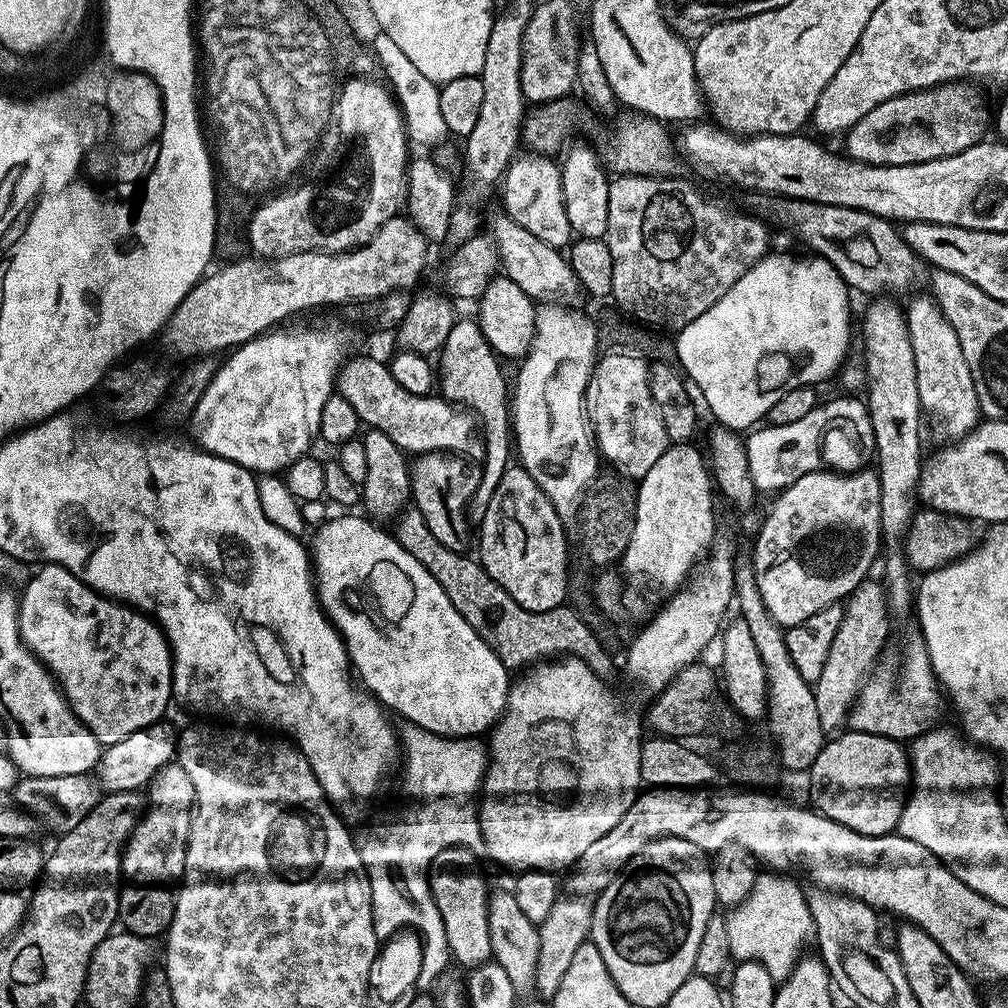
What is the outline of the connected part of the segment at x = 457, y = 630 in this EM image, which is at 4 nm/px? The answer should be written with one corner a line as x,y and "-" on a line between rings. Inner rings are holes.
356,514
340,515
344,516
336,516
333,520
326,521
317,530
312,544
310,540
310,559
314,569
314,583
316,595
320,598
320,606
324,609
325,616
331,620
332,625
340,633
340,637
343,638
344,649
348,652
348,659
359,683
375,696
389,713
401,712
402,715
408,716
404,718
411,723
419,724
421,728
427,728
434,734
453,738
483,737
485,733
496,727
496,721
504,713
510,687
510,669
496,657
494,650
490,650
490,646
477,634
474,626
470,626
470,622
466,622
466,618
462,618
462,614
458,614
458,610
454,610
454,602
450,602
450,598
446,598
446,590
442,590
442,586
438,586
434,574
430,574
430,570
426,570
426,566
422,566
422,562
418,562
418,558
414,558
414,554
410,554
410,550
403,548
389,529
388,532
384,529
387,527
373,522
364,514
359,514
360,516
352,516

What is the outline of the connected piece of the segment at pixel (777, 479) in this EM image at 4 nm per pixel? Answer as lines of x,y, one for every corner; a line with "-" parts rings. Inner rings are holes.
836,398
834,400
828,401
826,404
824,404
824,402
819,403
814,408
814,410
810,410
810,413
806,414
805,417
799,421
793,422
791,425
774,426
772,424
766,424
753,429
745,437
745,444
747,446
747,461
750,467
751,480
754,482
757,491
762,494
764,494
764,492
772,492
771,494
776,494
784,491
784,489
796,482
798,478
802,478
808,473
820,472
826,469
830,469
831,471
835,472
843,472
845,474
849,472
861,471
867,465
865,463
867,461
869,463
875,455
876,439
874,438
873,423
870,422
867,403
863,399
858,400
856,398

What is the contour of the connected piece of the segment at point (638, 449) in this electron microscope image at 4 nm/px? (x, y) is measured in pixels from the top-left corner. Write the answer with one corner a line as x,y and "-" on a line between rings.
612,350
609,356
601,355
592,369
592,377
588,380
588,389
584,395
584,411
588,413
588,420
592,423
592,434
596,438
599,455
604,456
613,464
615,471
629,481
639,481
640,477
662,458
662,454
670,447
666,430
662,426
662,418
658,414
658,406
650,394
648,381
649,365
636,356
627,356
627,351

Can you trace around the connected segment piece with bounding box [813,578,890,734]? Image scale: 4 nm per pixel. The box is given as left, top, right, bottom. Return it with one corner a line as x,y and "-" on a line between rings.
869,578
862,581
848,596
844,604
842,626
838,626
838,634
834,636
834,643
830,646
826,666
813,687
824,733
832,734
845,727
860,690
873,675
872,667
888,640
888,616
890,617
888,590
879,579

